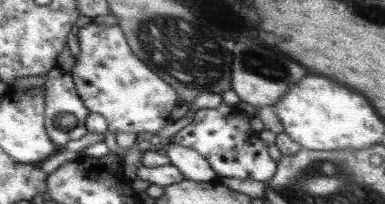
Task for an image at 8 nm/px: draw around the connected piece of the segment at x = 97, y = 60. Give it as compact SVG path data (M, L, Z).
M94 24L78 29L78 54L73 56L74 64L68 72L74 91L89 113L101 114L107 122L107 131L114 135L119 132L160 132L171 122L172 108L181 104L176 91L156 76L123 40L118 25Z

